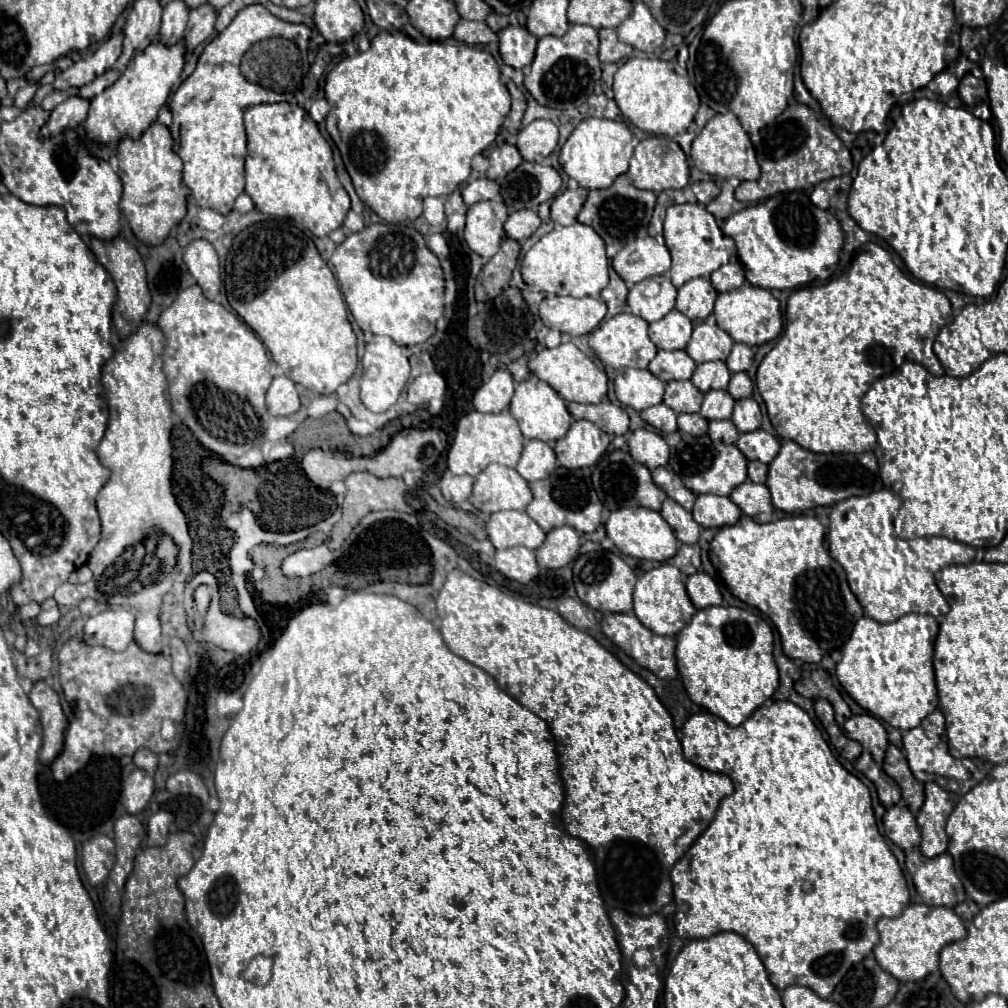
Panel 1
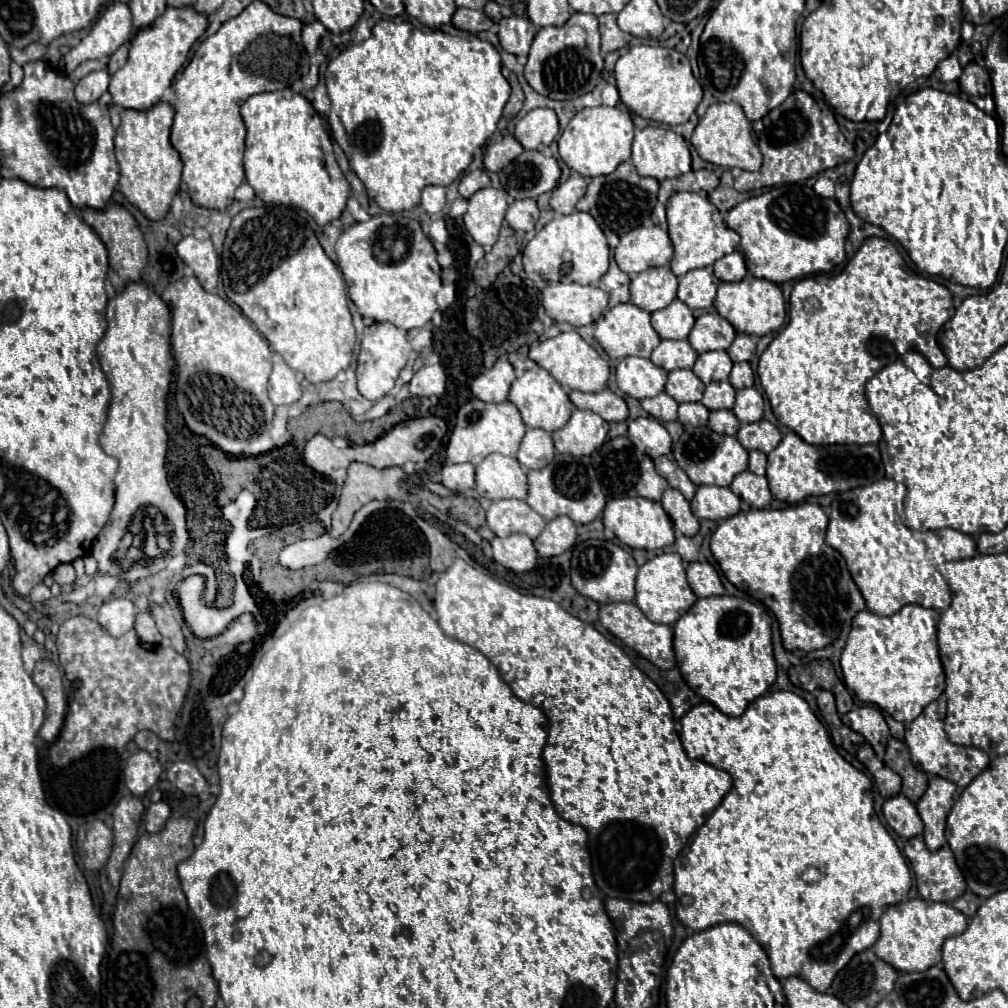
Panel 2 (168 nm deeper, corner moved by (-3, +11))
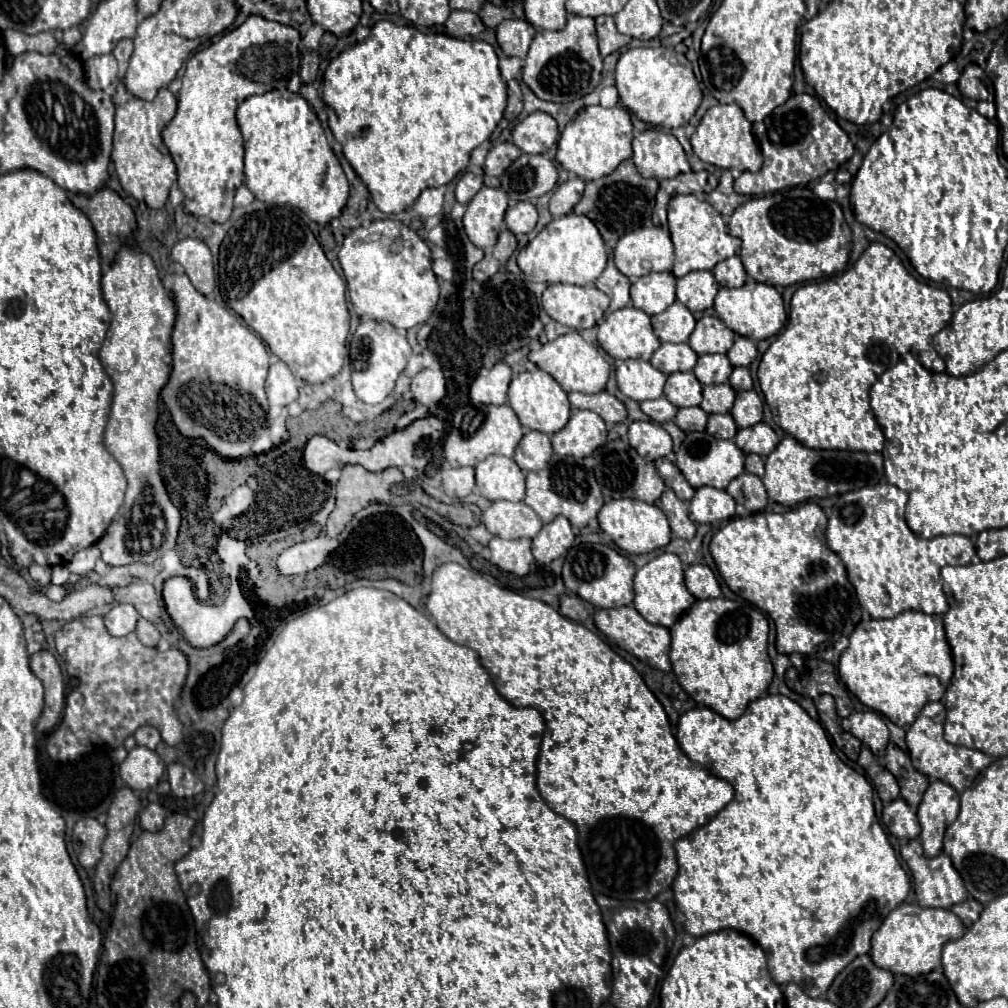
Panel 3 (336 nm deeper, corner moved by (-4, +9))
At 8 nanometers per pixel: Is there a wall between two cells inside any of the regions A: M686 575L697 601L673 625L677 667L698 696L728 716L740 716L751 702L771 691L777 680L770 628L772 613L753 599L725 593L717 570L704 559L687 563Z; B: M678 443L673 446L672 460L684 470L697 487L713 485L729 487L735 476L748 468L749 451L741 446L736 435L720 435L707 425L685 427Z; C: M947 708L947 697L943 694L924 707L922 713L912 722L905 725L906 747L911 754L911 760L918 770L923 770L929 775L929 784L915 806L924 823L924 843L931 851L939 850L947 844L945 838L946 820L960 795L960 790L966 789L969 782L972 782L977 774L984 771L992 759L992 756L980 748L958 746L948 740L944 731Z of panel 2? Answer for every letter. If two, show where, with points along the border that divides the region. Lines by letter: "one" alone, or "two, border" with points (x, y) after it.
A: two, border (725, 593), (708, 595), (697, 599)
B: one
C: two, border (929, 777), (934, 775), (946, 777), (960, 789)

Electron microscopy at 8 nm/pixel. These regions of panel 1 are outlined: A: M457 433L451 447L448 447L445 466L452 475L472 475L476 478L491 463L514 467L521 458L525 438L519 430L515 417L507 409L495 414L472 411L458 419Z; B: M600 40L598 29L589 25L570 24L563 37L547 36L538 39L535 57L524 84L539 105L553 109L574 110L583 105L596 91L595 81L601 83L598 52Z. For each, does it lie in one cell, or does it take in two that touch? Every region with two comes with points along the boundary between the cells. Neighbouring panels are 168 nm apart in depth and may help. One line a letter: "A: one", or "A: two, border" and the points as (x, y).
A: one
B: one

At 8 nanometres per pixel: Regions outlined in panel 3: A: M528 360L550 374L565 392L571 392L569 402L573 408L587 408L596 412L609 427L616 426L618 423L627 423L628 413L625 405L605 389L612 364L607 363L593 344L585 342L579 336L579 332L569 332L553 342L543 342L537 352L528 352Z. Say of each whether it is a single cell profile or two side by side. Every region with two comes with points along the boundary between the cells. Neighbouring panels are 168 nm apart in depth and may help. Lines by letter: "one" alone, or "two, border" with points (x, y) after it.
A: two, border (605, 390), (602, 389), (595, 393), (571, 392)

